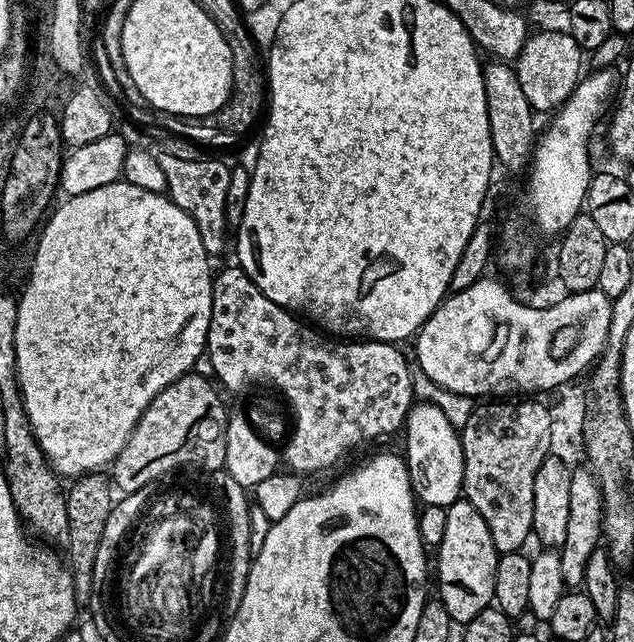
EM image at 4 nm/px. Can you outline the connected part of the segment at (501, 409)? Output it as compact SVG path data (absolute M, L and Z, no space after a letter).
M520 398L515 402L480 402L472 408L464 428L459 429L464 455L463 495L472 503L474 510L486 518L490 526L490 538L494 538L497 553L515 552L523 549L532 536L534 518L534 474L538 466L550 455L549 405L539 404L536 398Z

